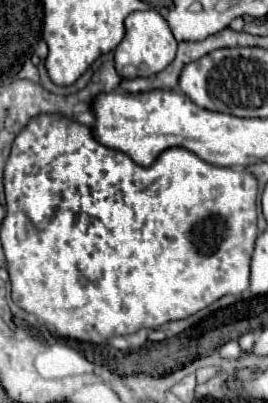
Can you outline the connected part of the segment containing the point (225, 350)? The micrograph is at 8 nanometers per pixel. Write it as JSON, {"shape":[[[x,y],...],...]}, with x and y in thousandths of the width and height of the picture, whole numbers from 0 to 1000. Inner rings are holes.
{"shape":[[[851,846],[843,856],[828,856],[813,866],[813,876],[821,876],[828,891],[896,891],[903,881],[925,881],[925,871],[903,871],[881,846]]]}

